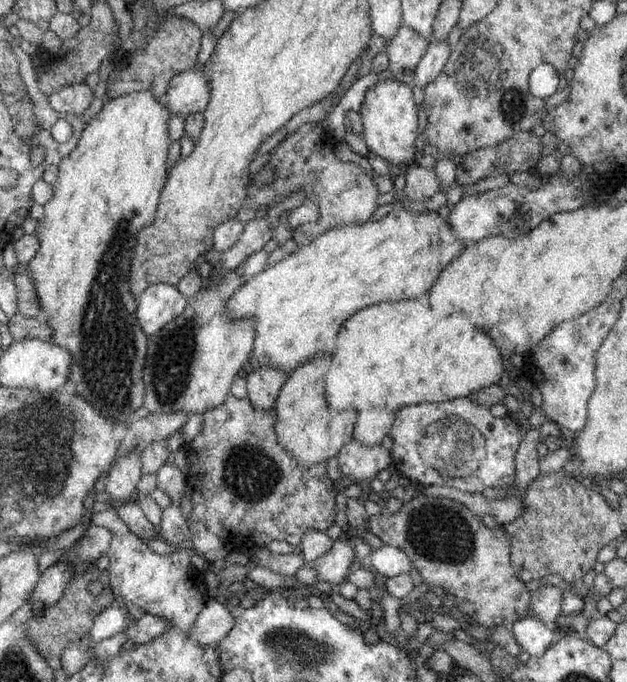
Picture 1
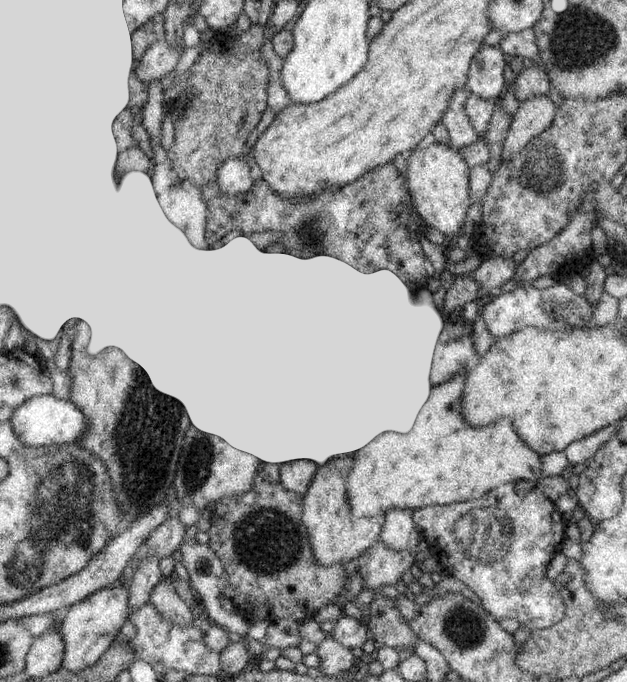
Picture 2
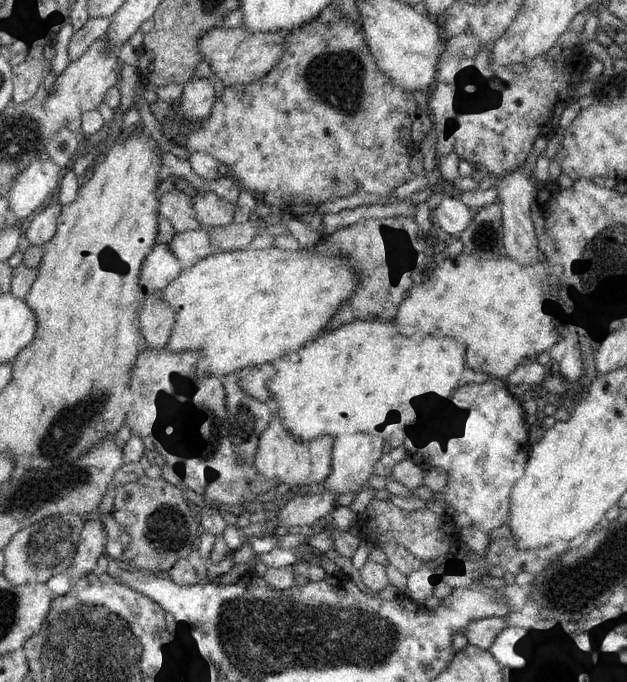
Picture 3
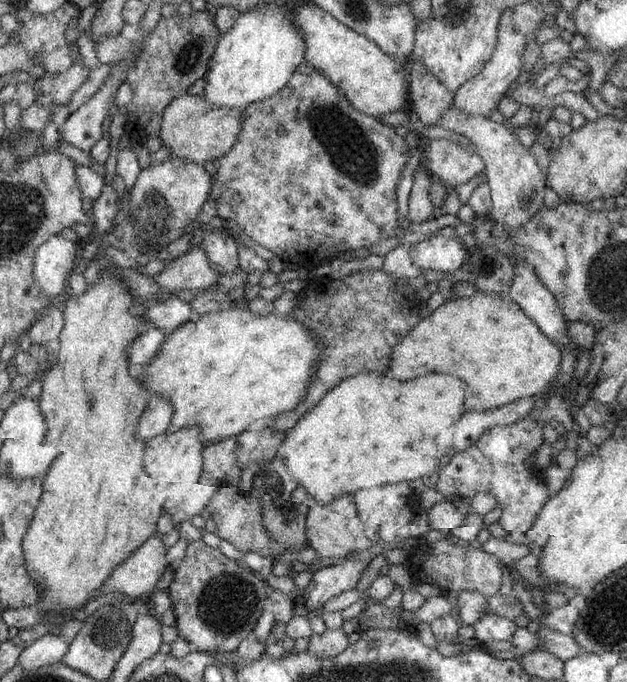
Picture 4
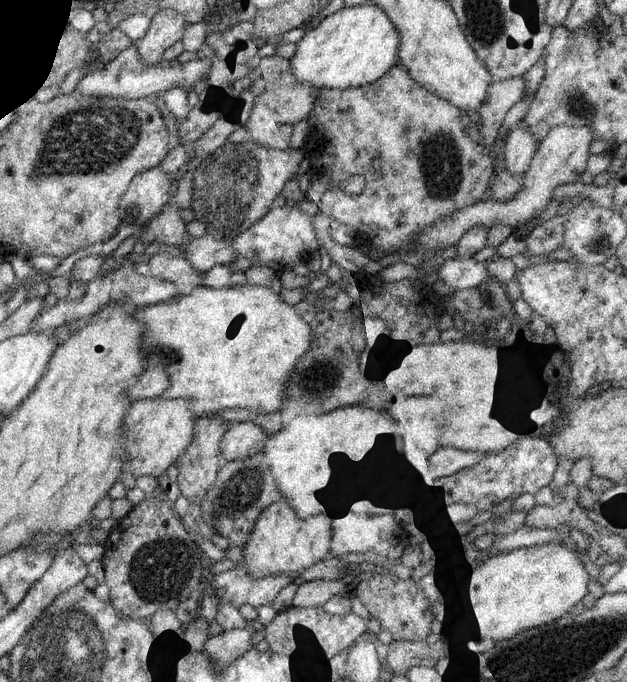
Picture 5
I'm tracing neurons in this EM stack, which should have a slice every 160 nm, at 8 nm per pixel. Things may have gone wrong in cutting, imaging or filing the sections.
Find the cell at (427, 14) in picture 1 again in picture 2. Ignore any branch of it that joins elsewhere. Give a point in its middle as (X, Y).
(486, 78)

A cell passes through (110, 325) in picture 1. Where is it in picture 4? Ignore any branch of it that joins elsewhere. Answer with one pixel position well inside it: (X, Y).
(100, 503)

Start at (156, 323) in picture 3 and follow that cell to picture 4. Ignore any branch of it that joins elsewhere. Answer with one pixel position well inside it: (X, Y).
(158, 418)

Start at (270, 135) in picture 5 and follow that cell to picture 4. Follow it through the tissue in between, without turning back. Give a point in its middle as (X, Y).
(195, 130)

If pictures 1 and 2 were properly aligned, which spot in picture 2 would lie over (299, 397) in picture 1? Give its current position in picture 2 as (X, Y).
(336, 474)

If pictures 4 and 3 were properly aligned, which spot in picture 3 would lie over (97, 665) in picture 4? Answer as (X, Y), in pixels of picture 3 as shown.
(28, 585)

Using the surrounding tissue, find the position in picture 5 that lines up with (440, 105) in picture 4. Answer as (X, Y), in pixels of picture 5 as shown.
(533, 137)

